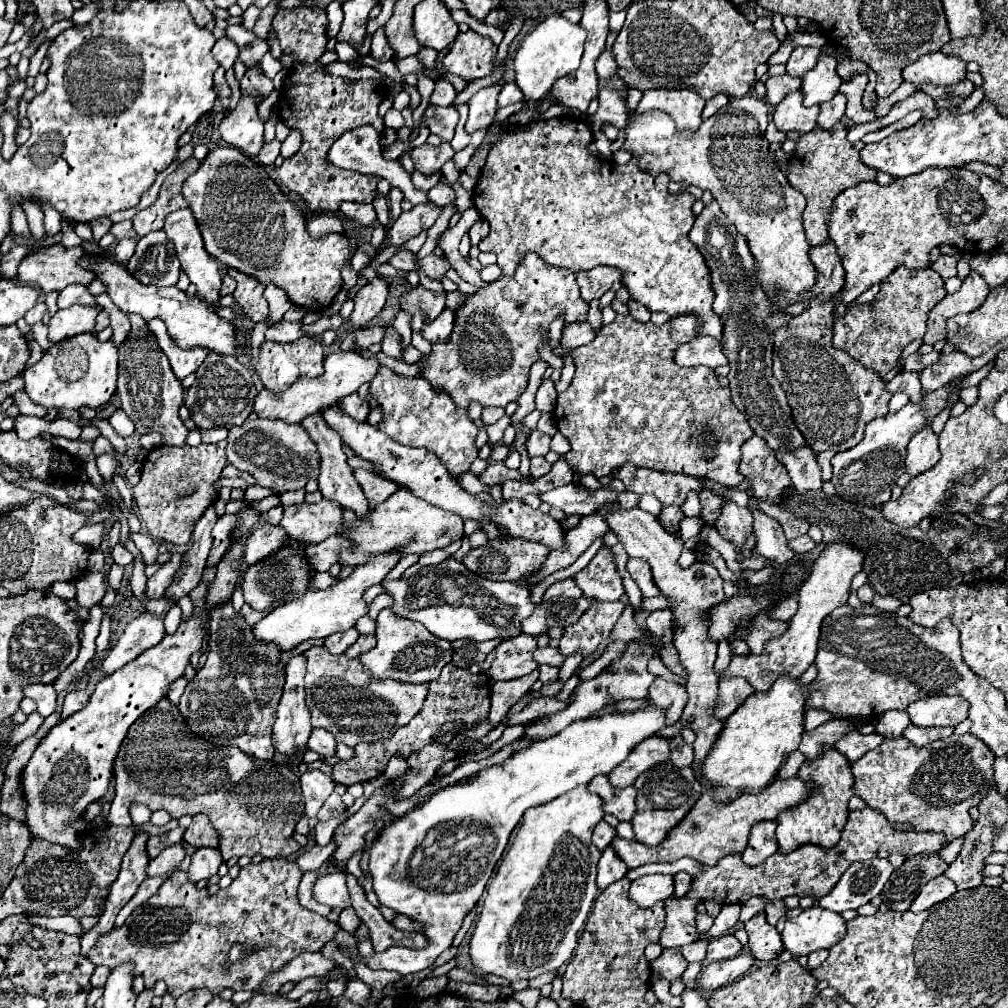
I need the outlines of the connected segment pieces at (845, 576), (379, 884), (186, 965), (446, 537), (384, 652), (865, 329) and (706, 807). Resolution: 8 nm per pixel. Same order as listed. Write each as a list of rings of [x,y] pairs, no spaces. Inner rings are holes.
[[[827,544],[821,552],[821,556],[815,560],[815,564],[809,570],[809,578],[797,592],[799,610],[791,618],[789,628],[783,636],[771,638],[765,644],[763,654],[747,654],[747,656],[733,656],[729,666],[721,672],[721,680],[729,676],[741,676],[745,678],[757,692],[767,692],[771,684],[779,676],[791,676],[799,678],[815,660],[817,656],[817,640],[819,640],[819,628],[823,618],[843,606],[849,596],[851,578],[863,570],[863,552],[859,548],[851,548],[851,544]]]
[[[651,702],[633,714],[615,712],[603,718],[577,720],[563,732],[531,744],[505,762],[483,768],[471,778],[431,794],[423,806],[395,818],[381,830],[371,848],[373,890],[383,906],[419,922],[429,944],[421,950],[397,946],[381,954],[355,954],[353,958],[359,958],[371,970],[393,970],[401,976],[429,968],[451,946],[465,916],[477,906],[523,812],[547,804],[579,784],[587,784],[597,774],[609,774],[641,740],[663,726],[665,712]]]
[[[263,860],[259,864],[245,866],[229,888],[221,888],[211,896],[207,888],[199,890],[193,882],[189,882],[185,872],[175,872],[149,900],[131,912],[121,928],[113,928],[107,936],[99,936],[95,948],[87,952],[87,960],[95,966],[103,964],[109,970],[131,962],[135,966],[135,976],[143,976],[145,988],[153,988],[155,982],[163,980],[169,988],[169,994],[175,998],[197,988],[207,988],[213,992],[213,996],[225,988],[257,990],[267,974],[283,968],[301,952],[319,952],[339,930],[339,924],[333,924],[299,904],[297,886],[301,876],[301,868],[291,860]],[[233,944],[245,946],[247,954],[229,964],[227,954]]]
[[[401,488],[399,492],[395,492],[395,496],[389,496],[383,504],[379,504],[379,508],[373,508],[373,512],[369,514],[369,520],[357,518],[351,526],[343,526],[339,530],[339,536],[345,536],[353,544],[351,548],[341,550],[339,564],[357,566],[357,564],[363,564],[373,554],[401,548],[401,546],[405,548],[403,550],[405,556],[445,548],[451,542],[463,538],[463,520],[451,512],[443,512],[441,508],[419,500],[409,490]],[[409,538],[413,540],[409,542]]]
[[[389,608],[381,610],[377,616],[377,646],[359,656],[361,664],[375,676],[375,678],[395,678],[401,682],[421,684],[431,682],[439,676],[441,668],[451,662],[451,642],[433,636],[423,624],[407,618],[397,618],[391,614]]]
[[[899,266],[891,276],[887,276],[885,282],[881,282],[881,290],[873,302],[851,306],[843,316],[835,320],[833,346],[845,350],[865,368],[885,376],[895,366],[903,348],[909,342],[923,338],[927,314],[945,294],[947,292],[943,288],[943,280],[935,270],[909,270]]]
[[[797,776],[787,778],[787,780],[775,780],[767,788],[763,788],[763,792],[759,792],[757,796],[745,794],[727,804],[715,804],[713,792],[705,790],[701,794],[701,798],[697,800],[697,804],[693,804],[691,812],[687,812],[687,816],[669,832],[669,836],[667,836],[667,840],[663,840],[663,844],[645,846],[641,842],[625,840],[625,838],[617,836],[611,842],[611,848],[629,868],[639,868],[649,862],[673,862],[683,856],[689,856],[707,866],[715,866],[723,856],[745,850],[749,830],[755,822],[775,820],[781,810],[803,802],[809,796],[809,792],[811,792],[811,784],[801,782]]]

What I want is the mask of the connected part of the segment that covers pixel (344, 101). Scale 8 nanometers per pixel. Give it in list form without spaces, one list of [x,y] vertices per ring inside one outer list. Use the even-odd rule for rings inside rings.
[[[305,6],[293,8],[293,10],[279,8],[275,18],[273,18],[273,30],[277,34],[277,40],[281,44],[283,54],[291,54],[293,56],[291,74],[287,74],[285,84],[281,88],[279,102],[277,102],[279,116],[281,116],[281,122],[285,122],[289,128],[297,128],[301,132],[301,136],[303,136],[303,144],[301,144],[299,152],[295,156],[287,158],[281,168],[275,168],[279,184],[283,188],[287,188],[291,194],[297,194],[299,198],[303,198],[307,202],[307,206],[313,208],[313,210],[329,210],[329,212],[333,212],[345,200],[361,202],[361,204],[371,204],[375,200],[375,190],[377,190],[379,176],[337,168],[337,166],[333,166],[327,160],[327,152],[329,152],[331,144],[341,134],[345,134],[347,130],[353,130],[353,128],[359,128],[359,126],[365,126],[365,124],[371,124],[379,134],[385,130],[383,118],[377,112],[379,104],[385,98],[383,92],[381,92],[381,84],[375,78],[347,82],[341,76],[329,76],[325,72],[325,64],[319,64],[319,58],[327,52],[327,38],[329,38],[327,36],[327,10],[325,8],[305,8]]]

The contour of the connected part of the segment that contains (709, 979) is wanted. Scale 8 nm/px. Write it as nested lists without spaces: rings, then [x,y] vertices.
[[[739,954],[731,960],[713,962],[701,970],[699,986],[703,992],[713,992],[713,990],[729,984],[731,980],[745,976],[749,972],[749,968],[753,966],[753,962],[755,962],[755,958],[751,954]]]

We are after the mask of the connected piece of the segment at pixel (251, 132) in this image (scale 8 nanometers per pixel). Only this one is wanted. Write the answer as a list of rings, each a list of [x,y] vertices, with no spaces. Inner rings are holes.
[[[241,96],[239,106],[223,118],[219,132],[229,146],[241,150],[245,156],[257,156],[265,144],[265,136],[263,122],[257,116],[257,104],[253,98]]]

